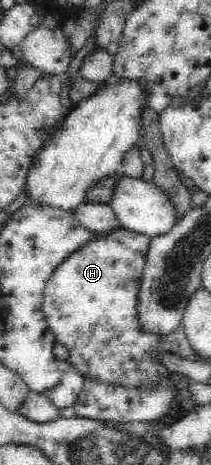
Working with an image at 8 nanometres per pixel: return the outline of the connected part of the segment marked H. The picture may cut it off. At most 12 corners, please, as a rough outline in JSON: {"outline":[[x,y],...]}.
{"outline":[[120,226],[46,281],[49,331],[85,380],[162,389],[138,294],[152,238]]}

